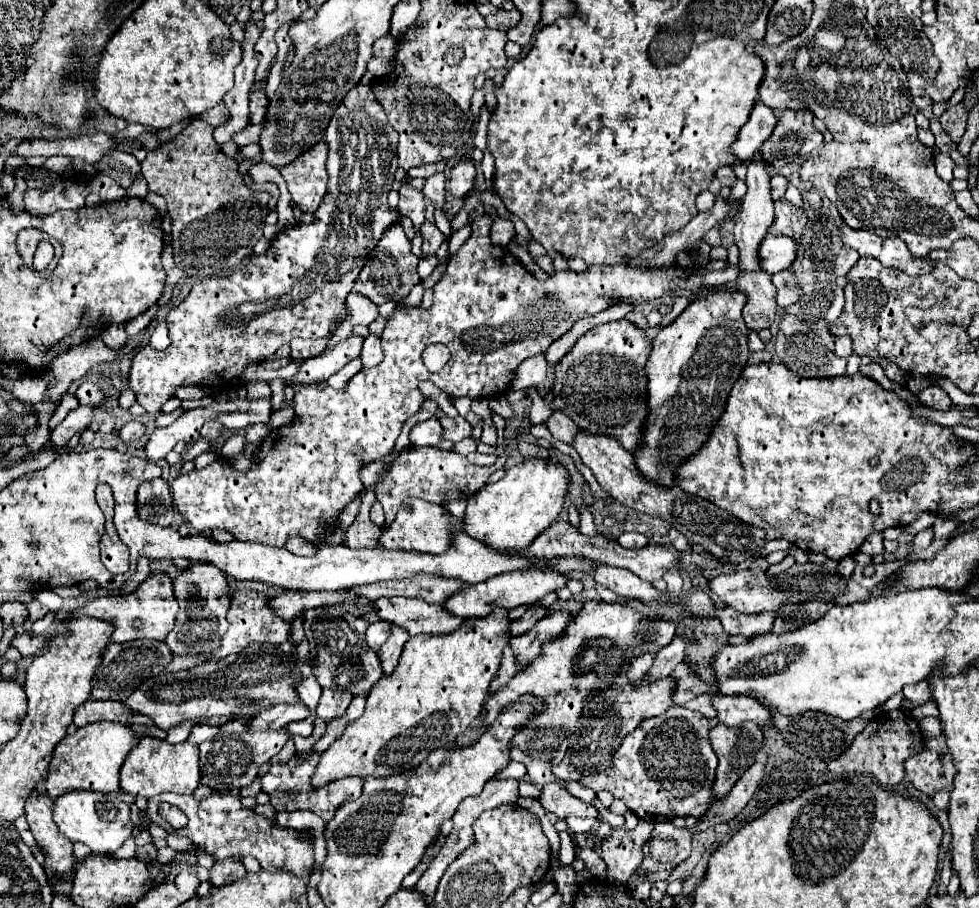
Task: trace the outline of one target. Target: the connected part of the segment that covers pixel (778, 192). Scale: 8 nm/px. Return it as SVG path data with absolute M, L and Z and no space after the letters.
M774 175L770 179L770 187L772 187L772 201L780 201L780 199L784 199L788 180L784 175Z

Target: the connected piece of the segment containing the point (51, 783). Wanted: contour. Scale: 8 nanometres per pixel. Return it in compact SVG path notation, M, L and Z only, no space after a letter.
M116 721L90 723L86 727L80 727L74 735L68 735L56 745L48 775L36 789L40 793L46 793L50 799L68 793L70 789L90 789L102 793L118 791L118 769L122 767L128 751L138 741L140 737L128 725Z

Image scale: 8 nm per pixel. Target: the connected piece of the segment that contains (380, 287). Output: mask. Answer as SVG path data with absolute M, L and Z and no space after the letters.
M392 225L386 231L386 237L382 237L382 241L378 241L378 245L374 247L374 253L370 253L362 273L358 275L356 283L354 283L354 293L360 293L364 297L370 297L370 301L374 303L382 303L382 301L400 301L404 297L408 297L410 289L420 281L418 277L418 257L410 251L410 239L404 235L400 225Z

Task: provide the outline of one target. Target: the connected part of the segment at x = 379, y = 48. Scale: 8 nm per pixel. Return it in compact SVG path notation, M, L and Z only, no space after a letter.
M384 37L374 43L374 57L392 59L394 57L394 37Z

